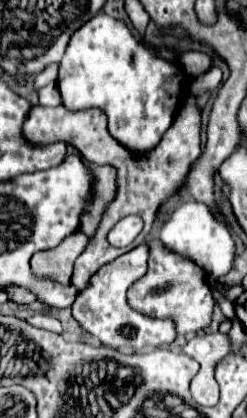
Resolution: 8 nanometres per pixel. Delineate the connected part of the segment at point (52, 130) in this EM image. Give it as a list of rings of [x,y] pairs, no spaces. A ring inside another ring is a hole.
[[[189,97],[187,103],[183,105],[183,109],[179,111],[179,115],[175,117],[173,125],[165,131],[163,139],[157,143],[157,147],[153,147],[153,151],[149,151],[149,155],[133,155],[133,151],[129,151],[127,147],[121,147],[121,143],[117,143],[117,139],[113,139],[107,131],[107,117],[99,111],[99,109],[87,109],[87,111],[69,111],[63,105],[59,107],[33,107],[27,115],[25,121],[25,137],[37,145],[45,145],[45,143],[53,143],[57,139],[71,143],[71,147],[75,147],[85,159],[89,159],[89,163],[93,165],[111,165],[117,169],[117,183],[119,183],[119,191],[117,191],[117,199],[107,207],[103,221],[97,229],[97,235],[89,241],[87,249],[81,253],[81,257],[75,261],[75,273],[73,273],[73,285],[79,287],[79,291],[83,291],[85,287],[89,287],[89,279],[99,271],[101,265],[117,259],[119,255],[127,253],[131,247],[139,245],[139,241],[143,243],[145,237],[149,235],[157,209],[161,207],[161,203],[169,197],[169,191],[173,193],[185,179],[185,175],[189,173],[193,161],[201,155],[201,109],[197,105],[195,97]],[[137,213],[145,227],[139,233],[139,237],[135,239],[135,243],[123,247],[123,249],[115,249],[113,245],[109,245],[107,241],[107,233],[113,229],[113,225],[131,215]]]

